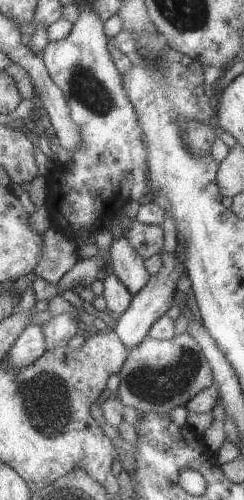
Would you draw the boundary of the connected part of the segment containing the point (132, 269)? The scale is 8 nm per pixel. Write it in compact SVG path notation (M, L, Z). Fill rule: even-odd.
M125 236L112 239L107 255L110 260L110 271L131 295L135 295L149 279L149 274L143 267L144 259L129 245Z

